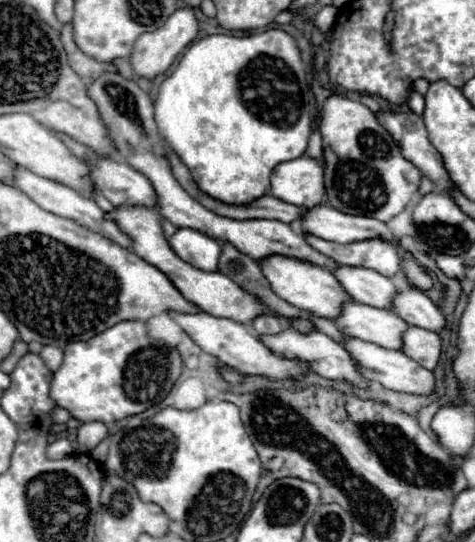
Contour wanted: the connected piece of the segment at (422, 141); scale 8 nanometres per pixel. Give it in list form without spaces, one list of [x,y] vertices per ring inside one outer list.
[[[381,109],[375,117],[391,133],[391,137],[395,139],[407,161],[411,161],[417,169],[421,169],[441,189],[453,187],[451,179],[447,177],[447,171],[443,169],[441,155],[431,145],[423,119],[417,113]]]

